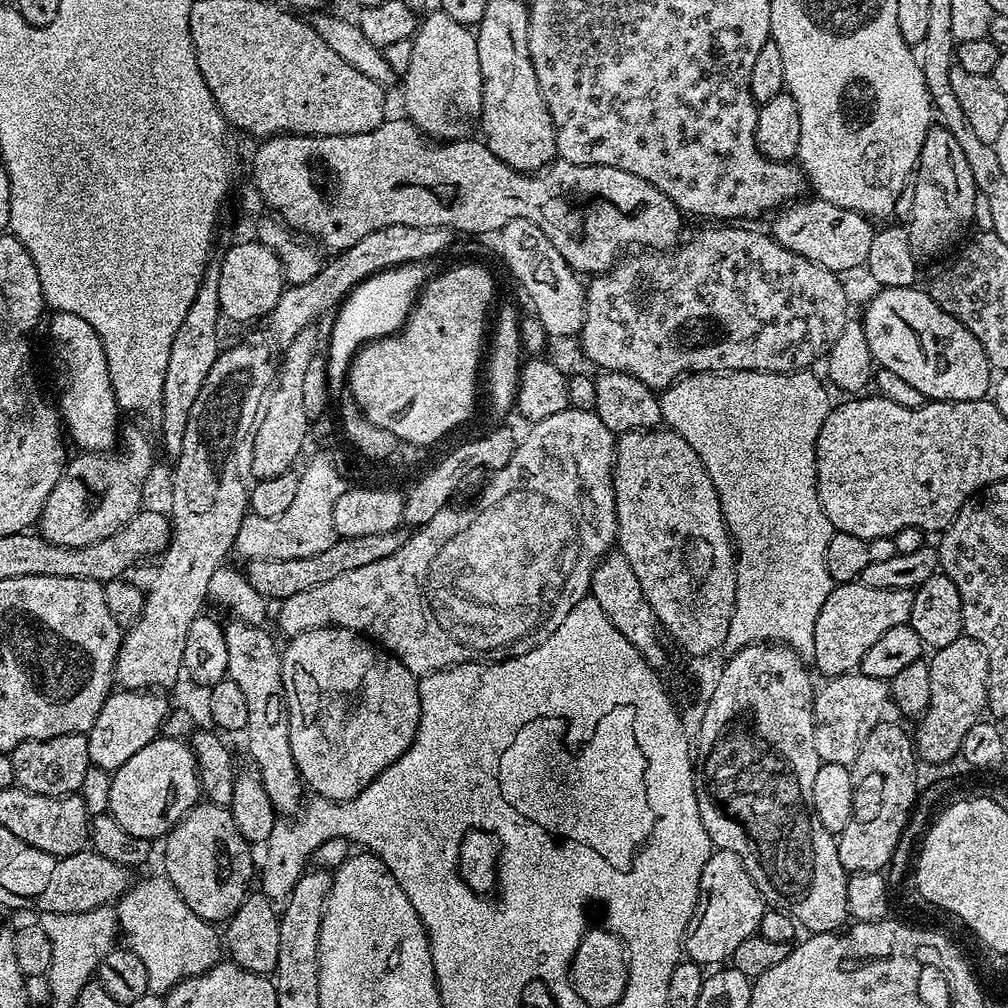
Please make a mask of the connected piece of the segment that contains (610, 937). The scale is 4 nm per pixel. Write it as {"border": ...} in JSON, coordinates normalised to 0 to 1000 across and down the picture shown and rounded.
{"border":[[[583,911],[583,915],[579,915],[577,921],[577,931],[581,931],[579,938],[569,938],[567,948],[562,956],[562,974],[567,982],[567,986],[571,990],[583,990],[587,996],[605,996],[607,992],[611,992],[611,988],[615,986],[615,982],[623,982],[625,980],[625,970],[627,970],[627,942],[625,942],[625,935],[621,933],[619,927],[615,927],[613,923],[603,921],[597,911]]]}

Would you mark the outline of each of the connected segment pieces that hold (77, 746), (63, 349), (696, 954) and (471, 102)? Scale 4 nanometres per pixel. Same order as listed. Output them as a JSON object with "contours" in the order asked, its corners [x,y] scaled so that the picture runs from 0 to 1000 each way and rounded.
{"contours":[[[[70,726],[45,734],[27,734],[14,740],[10,747],[12,751],[12,772],[15,781],[24,782],[27,786],[42,788],[43,790],[70,790],[78,787],[81,772],[85,772],[87,756],[87,731],[81,726]]],[[[68,310],[51,311],[48,321],[48,333],[52,336],[52,345],[56,348],[56,353],[60,356],[60,365],[63,368],[63,382],[60,385],[60,401],[58,400],[58,408],[63,424],[65,426],[66,432],[73,439],[83,448],[101,448],[106,449],[109,443],[117,437],[117,425],[115,429],[115,412],[117,406],[115,404],[115,396],[113,389],[109,383],[109,363],[105,359],[105,347],[101,343],[99,333],[93,327],[93,323],[89,323],[89,319],[85,319],[83,315],[77,315],[75,312]]],[[[707,844],[706,850],[700,855],[700,859],[696,859],[694,886],[690,892],[688,907],[683,916],[683,924],[679,926],[678,947],[695,958],[714,958],[725,953],[728,942],[732,942],[733,937],[740,935],[740,931],[753,926],[759,900],[758,889],[752,883],[750,876],[744,871],[736,851],[732,851],[732,847],[727,845]]],[[[430,10],[416,21],[408,42],[411,54],[407,69],[399,72],[404,118],[434,141],[467,136],[478,109],[478,69],[474,65],[471,31],[458,22],[450,22],[441,12]]]]}

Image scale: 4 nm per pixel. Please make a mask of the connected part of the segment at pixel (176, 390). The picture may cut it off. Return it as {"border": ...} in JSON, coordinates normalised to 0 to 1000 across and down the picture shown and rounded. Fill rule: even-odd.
{"border":[[[207,261],[196,284],[196,292],[192,292],[192,300],[188,300],[188,308],[185,308],[185,315],[181,315],[181,323],[177,323],[177,331],[173,331],[173,339],[169,343],[169,359],[165,359],[165,379],[161,379],[163,410],[157,429],[164,446],[171,448],[170,450],[178,450],[181,446],[181,435],[185,435],[185,419],[188,419],[188,403],[192,403],[192,395],[196,395],[196,387],[200,387],[200,379],[204,379],[208,363],[212,363],[220,348],[220,311],[216,300],[217,271],[217,261]]]}

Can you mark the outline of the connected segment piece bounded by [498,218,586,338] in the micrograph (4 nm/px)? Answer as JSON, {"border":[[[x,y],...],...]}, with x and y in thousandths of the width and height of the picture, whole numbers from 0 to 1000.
{"border":[[[510,216],[510,220],[502,220],[502,224],[498,224],[495,228],[494,237],[496,237],[496,254],[500,257],[505,272],[520,285],[520,290],[524,293],[525,300],[528,301],[529,308],[527,309],[541,325],[543,332],[548,335],[550,333],[570,334],[575,328],[575,322],[579,319],[581,286],[576,275],[567,269],[562,256],[558,256],[554,248],[550,248],[550,240],[546,240],[546,236],[542,236],[542,232],[538,232],[538,228],[530,224],[530,220],[522,220],[522,216]]]}

